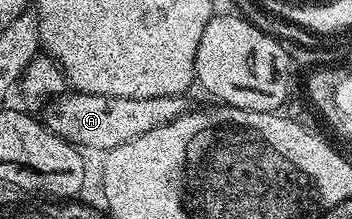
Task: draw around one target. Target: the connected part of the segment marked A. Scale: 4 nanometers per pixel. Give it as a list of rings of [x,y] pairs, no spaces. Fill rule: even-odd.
[[[72,90],[70,93],[54,96],[46,104],[48,107],[45,126],[54,135],[59,135],[60,138],[75,144],[80,149],[88,147],[91,151],[106,153],[117,145],[125,145],[125,141],[133,141],[141,137],[141,133],[149,133],[149,129],[157,129],[157,125],[165,125],[181,117],[189,109],[187,98],[186,94],[181,94],[130,99],[108,95],[87,95],[83,91]]]

